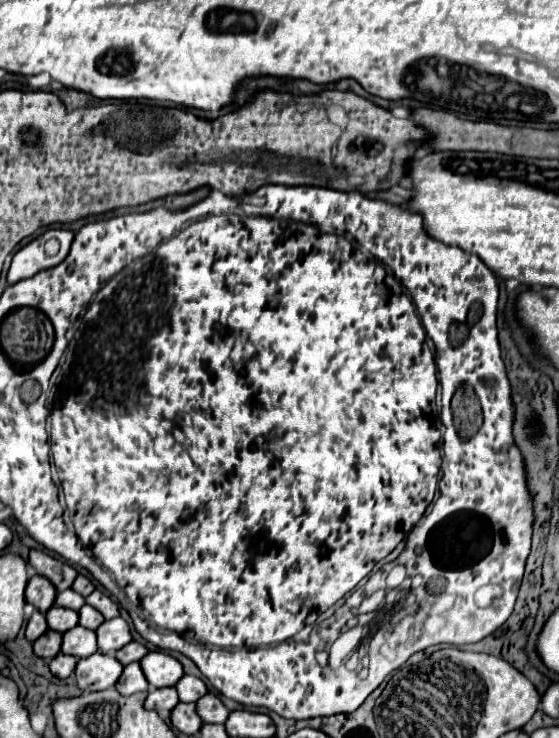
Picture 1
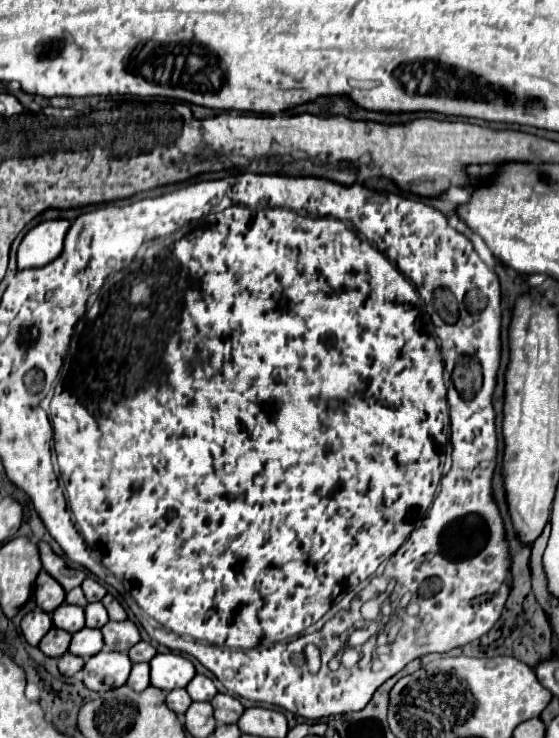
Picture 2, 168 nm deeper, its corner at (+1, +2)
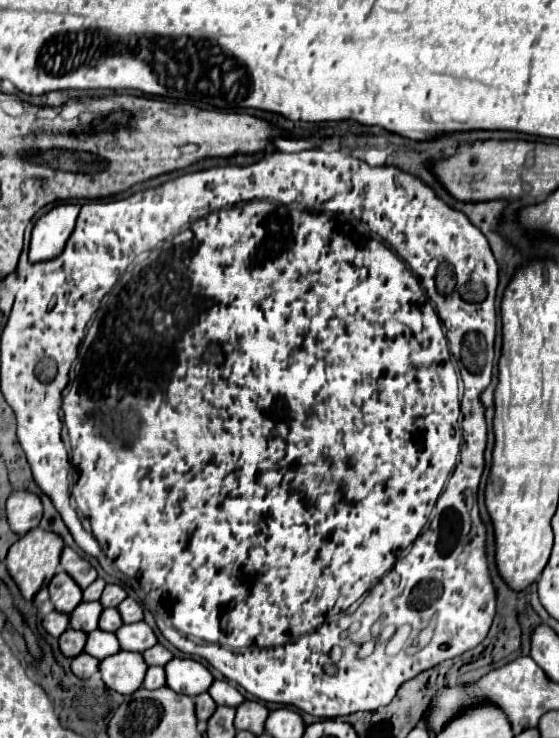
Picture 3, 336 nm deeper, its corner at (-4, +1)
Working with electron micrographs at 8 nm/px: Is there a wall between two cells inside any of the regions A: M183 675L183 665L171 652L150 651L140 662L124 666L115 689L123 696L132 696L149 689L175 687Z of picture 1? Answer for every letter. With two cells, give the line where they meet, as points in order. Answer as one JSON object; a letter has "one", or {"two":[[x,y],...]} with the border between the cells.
{"A":{"two":[[140,662],[143,676],[150,688]]}}

